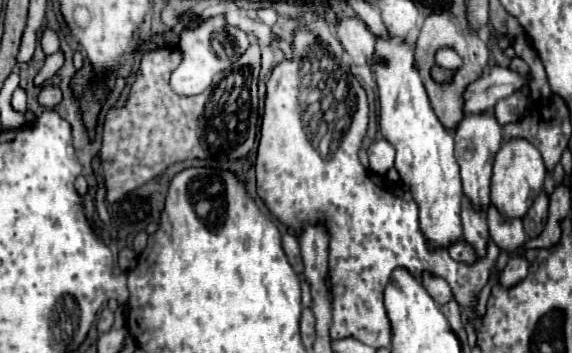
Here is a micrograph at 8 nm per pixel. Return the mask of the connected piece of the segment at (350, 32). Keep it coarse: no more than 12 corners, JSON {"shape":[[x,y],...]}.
{"shape":[[340,18],[338,42],[354,66],[370,66],[372,32],[356,18]]}

